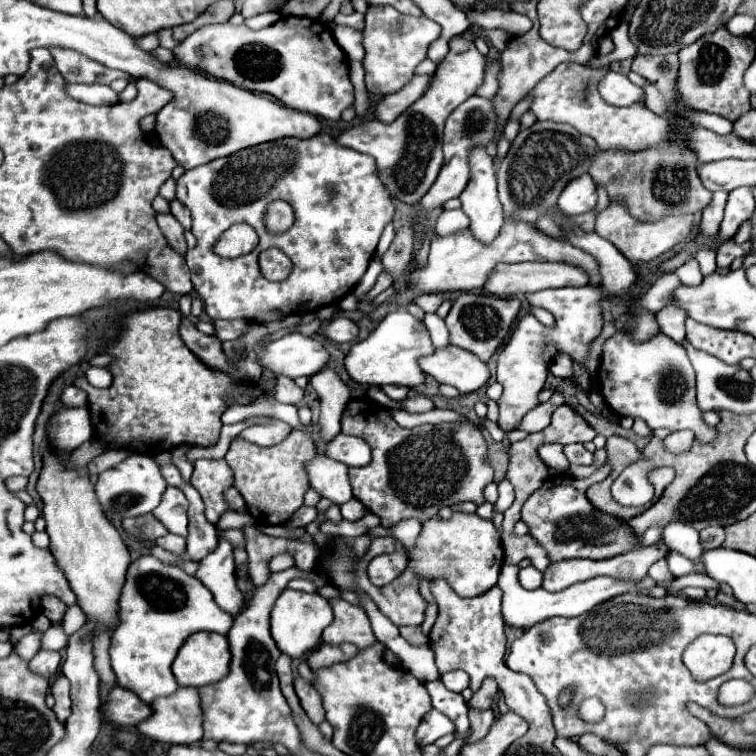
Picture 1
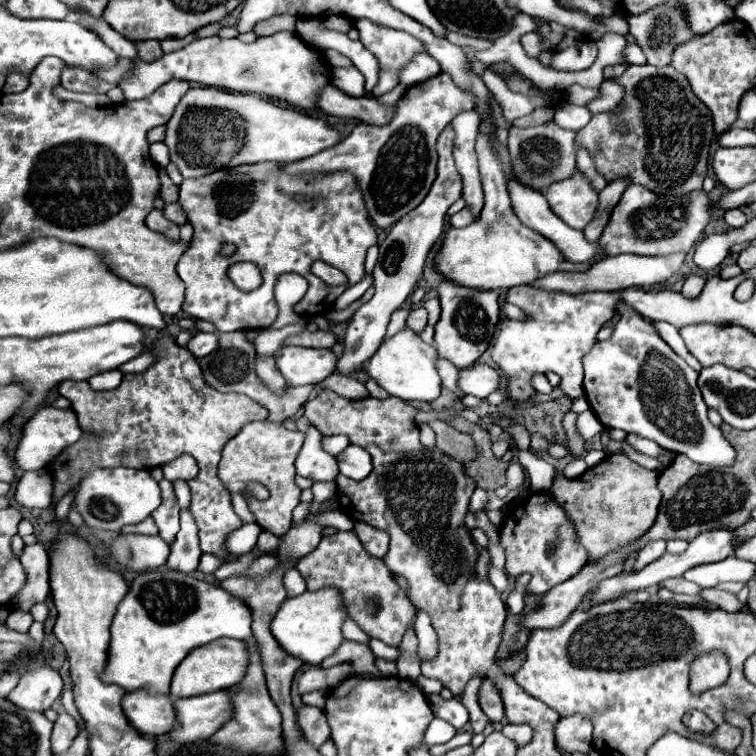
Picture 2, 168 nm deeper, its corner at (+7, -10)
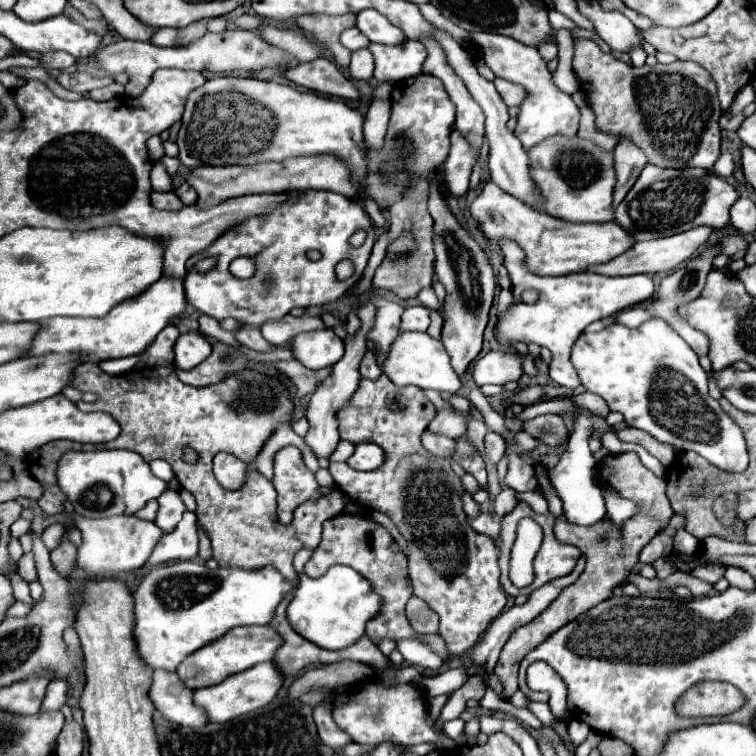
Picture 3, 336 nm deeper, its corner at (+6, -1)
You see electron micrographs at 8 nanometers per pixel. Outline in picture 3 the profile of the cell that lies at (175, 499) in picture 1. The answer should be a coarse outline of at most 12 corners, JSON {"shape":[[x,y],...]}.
{"shape":[[165,490],[157,498],[155,524],[163,532],[179,524],[185,504],[179,492]]}

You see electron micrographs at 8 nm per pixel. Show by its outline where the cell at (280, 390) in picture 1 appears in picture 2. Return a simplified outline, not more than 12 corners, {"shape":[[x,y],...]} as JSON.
{"shape":[[274,355],[256,357],[256,375],[276,393],[286,381]]}

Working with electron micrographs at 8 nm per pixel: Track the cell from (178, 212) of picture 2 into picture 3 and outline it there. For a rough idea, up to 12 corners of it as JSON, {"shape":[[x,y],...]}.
{"shape":[[187,182],[175,188],[175,194],[185,206],[197,200],[195,192]]}

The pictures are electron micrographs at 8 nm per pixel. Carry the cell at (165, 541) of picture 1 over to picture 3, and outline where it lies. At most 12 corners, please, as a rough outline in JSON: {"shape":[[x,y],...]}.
{"shape":[[137,516],[91,520],[77,562],[91,578],[141,568],[163,536]]}

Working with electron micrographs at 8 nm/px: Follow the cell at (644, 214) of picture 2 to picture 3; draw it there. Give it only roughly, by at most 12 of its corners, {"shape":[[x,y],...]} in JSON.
{"shape":[[647,164],[615,210],[633,240],[723,228],[737,190]]}

